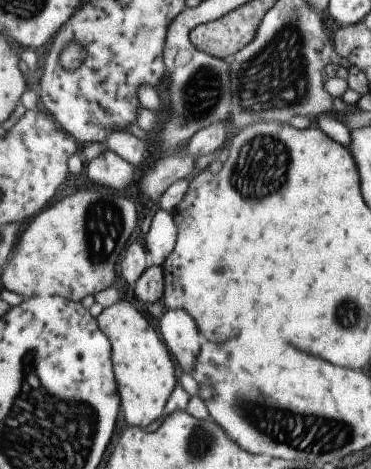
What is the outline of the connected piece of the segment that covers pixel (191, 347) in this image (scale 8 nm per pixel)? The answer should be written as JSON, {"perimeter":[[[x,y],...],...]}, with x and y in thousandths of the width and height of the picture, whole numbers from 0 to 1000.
{"perimeter":[[[445,659],[429,678],[429,708],[453,740],[485,772],[491,795],[518,800],[534,774],[542,748],[539,706],[528,684],[501,661]]]}

